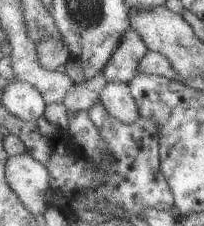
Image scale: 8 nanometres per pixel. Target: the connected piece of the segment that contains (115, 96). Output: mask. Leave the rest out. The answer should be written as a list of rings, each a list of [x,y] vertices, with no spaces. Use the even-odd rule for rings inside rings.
[[[108,81],[100,93],[100,99],[113,117],[127,125],[135,123],[141,117],[139,105],[128,83]]]

